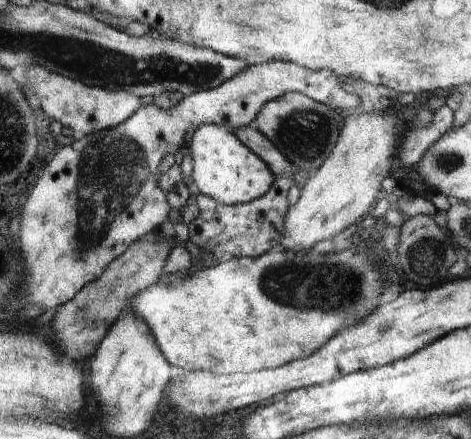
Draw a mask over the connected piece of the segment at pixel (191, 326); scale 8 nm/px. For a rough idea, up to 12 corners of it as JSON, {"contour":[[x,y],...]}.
{"contour":[[362,246],[279,247],[132,300],[214,374],[316,353],[376,308]]}

